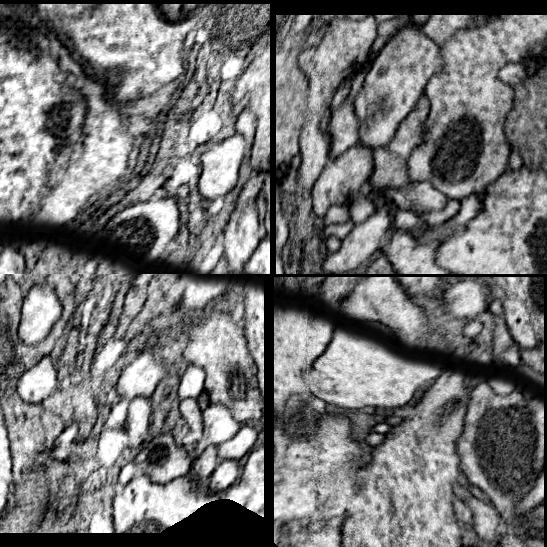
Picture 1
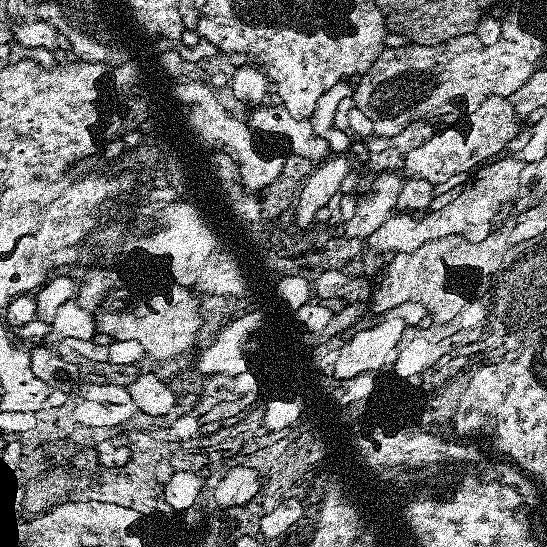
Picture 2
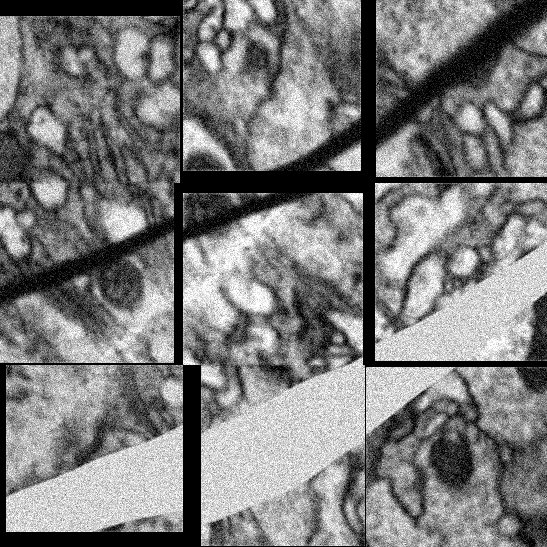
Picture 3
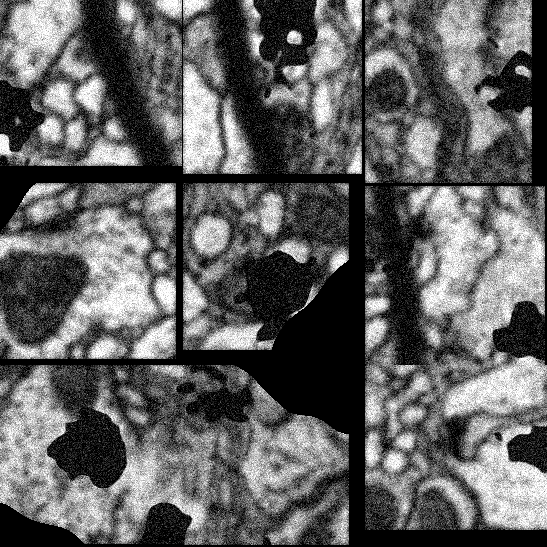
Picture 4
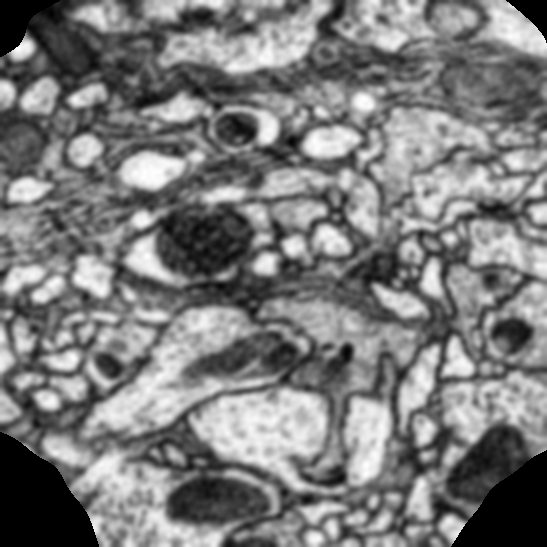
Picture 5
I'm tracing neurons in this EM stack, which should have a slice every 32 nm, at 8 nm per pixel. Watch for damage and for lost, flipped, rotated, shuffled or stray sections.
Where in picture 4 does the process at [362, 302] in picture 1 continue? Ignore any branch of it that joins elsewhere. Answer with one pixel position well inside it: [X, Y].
[516, 386]

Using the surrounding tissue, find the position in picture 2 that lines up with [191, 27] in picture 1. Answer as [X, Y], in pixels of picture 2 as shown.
[524, 354]

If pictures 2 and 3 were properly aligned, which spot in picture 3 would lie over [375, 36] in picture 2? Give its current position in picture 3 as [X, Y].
[511, 432]

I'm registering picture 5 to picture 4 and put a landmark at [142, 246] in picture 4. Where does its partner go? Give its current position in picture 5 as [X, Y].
[511, 375]

